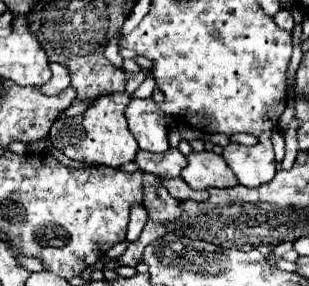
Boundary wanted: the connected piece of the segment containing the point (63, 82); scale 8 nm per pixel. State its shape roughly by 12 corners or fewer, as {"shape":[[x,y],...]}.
{"shape":[[51,63],[53,77],[39,87],[43,95],[55,95],[71,85],[67,67]]}

